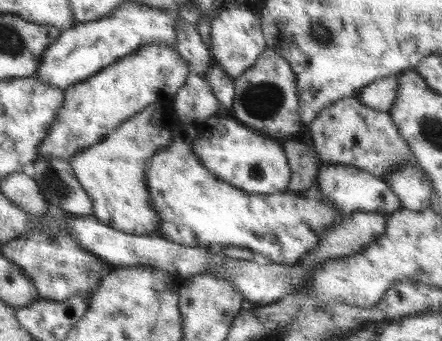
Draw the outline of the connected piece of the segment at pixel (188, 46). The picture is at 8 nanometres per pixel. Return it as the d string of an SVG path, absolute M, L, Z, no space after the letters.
M178 20L178 24L181 27L176 28L176 52L188 62L193 71L203 76L212 64L209 48L194 26L186 24L184 20Z

